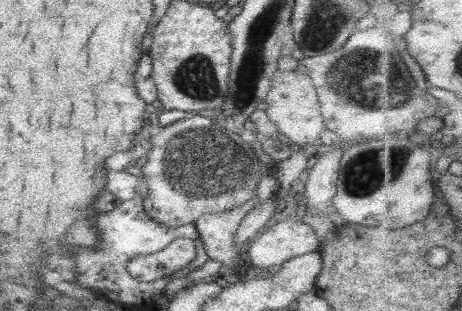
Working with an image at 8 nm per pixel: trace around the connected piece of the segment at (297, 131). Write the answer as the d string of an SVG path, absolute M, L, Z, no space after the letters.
M295 69L285 72L276 71L271 76L269 85L271 86L263 99L267 117L277 126L277 131L284 141L288 142L288 139L299 141L299 145L303 145L303 150L305 150L305 143L309 143L309 139L320 137L321 129L323 129L320 103L315 95L315 88L313 88L311 80Z

